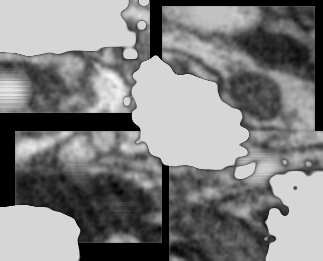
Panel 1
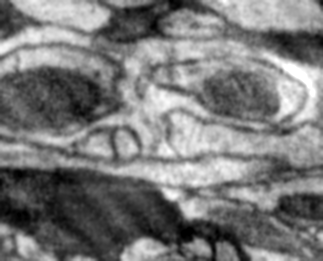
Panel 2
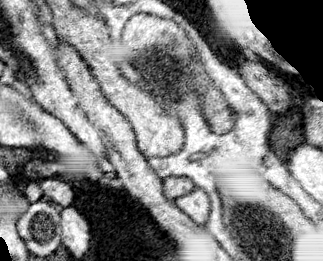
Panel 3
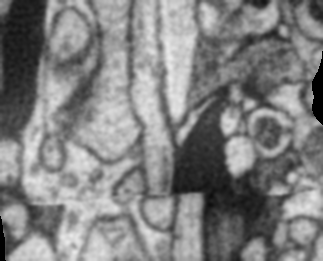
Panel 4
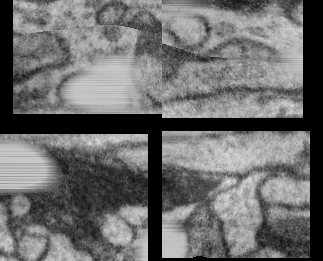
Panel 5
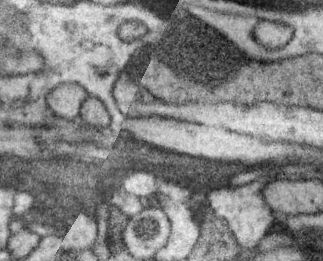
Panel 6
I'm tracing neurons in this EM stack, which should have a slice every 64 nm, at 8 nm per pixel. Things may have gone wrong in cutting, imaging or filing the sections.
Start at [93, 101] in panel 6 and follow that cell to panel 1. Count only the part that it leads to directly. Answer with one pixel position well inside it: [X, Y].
[105, 138]

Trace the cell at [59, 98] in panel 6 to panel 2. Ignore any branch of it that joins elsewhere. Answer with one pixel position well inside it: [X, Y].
[99, 144]

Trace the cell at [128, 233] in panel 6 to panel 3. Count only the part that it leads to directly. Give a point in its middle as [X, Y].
[39, 229]

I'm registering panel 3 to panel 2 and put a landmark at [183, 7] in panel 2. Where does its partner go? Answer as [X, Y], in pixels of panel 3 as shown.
[270, 73]

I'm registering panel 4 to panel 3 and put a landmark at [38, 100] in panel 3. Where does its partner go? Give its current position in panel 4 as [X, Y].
[196, 40]

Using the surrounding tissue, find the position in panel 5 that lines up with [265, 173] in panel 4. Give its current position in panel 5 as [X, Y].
[94, 254]

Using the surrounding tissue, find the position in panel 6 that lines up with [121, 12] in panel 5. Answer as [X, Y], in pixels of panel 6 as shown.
[140, 37]

